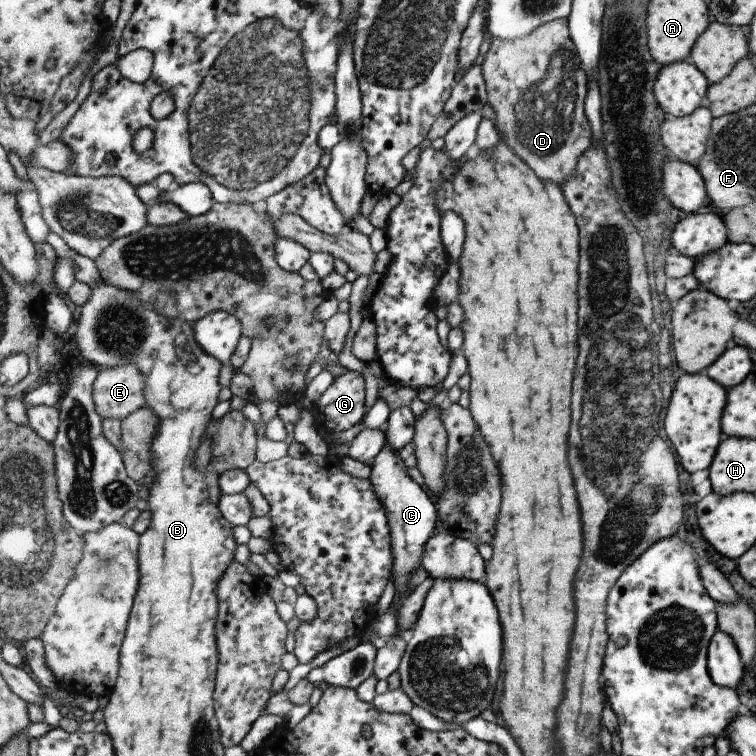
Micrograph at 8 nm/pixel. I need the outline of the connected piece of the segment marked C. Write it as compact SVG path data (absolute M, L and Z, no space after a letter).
M387 443L377 455L371 467L370 481L374 484L380 500L390 517L394 563L392 564L392 580L395 586L397 616L399 608L414 594L416 586L411 582L419 569L424 568L422 562L426 555L426 544L433 537L439 520L435 497L407 474L405 459Z

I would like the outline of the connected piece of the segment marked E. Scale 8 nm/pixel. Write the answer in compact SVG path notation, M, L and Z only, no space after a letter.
M129 363L111 368L104 368L98 374L94 384L94 399L96 407L103 420L109 417L126 419L133 412L147 405L146 376L137 363Z

